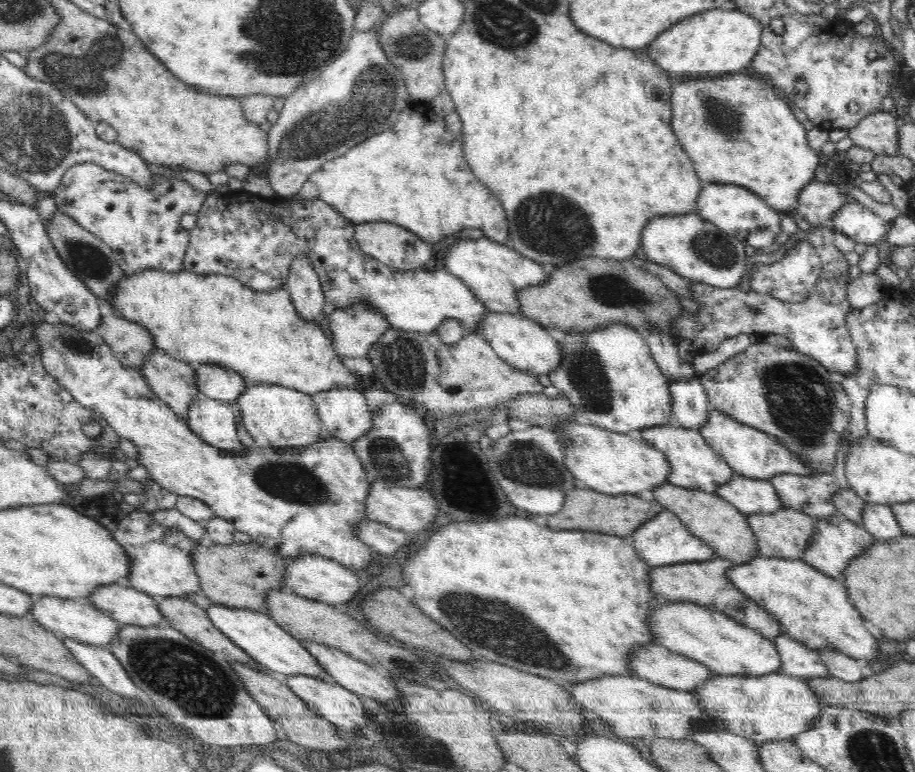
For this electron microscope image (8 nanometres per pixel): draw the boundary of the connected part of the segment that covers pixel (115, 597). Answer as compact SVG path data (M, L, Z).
M122 582L96 588L88 596L88 601L121 625L144 628L165 625L164 615L158 608L158 599Z

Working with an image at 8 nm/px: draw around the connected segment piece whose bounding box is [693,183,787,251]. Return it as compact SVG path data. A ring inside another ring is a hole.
M710 183L703 186L693 209L701 218L714 223L724 232L735 236L745 246L754 246L759 251L770 246L780 234L780 222L787 215L782 211L773 210L763 198L747 188L732 185Z

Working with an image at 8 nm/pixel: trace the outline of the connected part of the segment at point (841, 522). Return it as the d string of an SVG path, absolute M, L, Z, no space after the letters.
M840 517L830 518L816 518L816 534L810 540L808 549L804 551L802 561L813 566L819 572L822 572L828 577L841 576L846 567L860 557L864 551L868 551L877 542L876 537L870 534L866 529L862 528L860 524L854 523L847 519L840 519Z

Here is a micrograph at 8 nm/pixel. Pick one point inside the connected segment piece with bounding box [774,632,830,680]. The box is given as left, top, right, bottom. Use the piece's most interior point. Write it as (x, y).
(798, 660)

